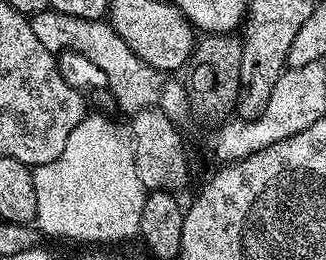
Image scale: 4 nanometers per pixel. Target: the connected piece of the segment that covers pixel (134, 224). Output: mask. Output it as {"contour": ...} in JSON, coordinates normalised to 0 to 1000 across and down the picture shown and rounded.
{"contour":[[[267,435],[252,469],[221,492],[196,585],[147,631],[101,642],[101,658],[110,708],[104,854],[138,912],[144,900],[153,915],[230,915],[239,931],[368,931],[423,900],[429,815],[442,815],[454,735],[429,708],[429,673],[417,662],[411,550],[396,512],[377,488],[371,500],[344,458]]]}

